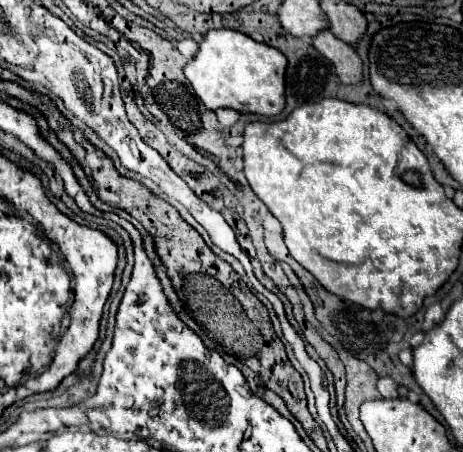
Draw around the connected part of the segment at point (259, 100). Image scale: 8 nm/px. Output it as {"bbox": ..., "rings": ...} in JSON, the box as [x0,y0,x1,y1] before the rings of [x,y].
{"bbox":[184,28,286,116],"rings":[[[220,28],[204,34],[196,56],[184,66],[184,76],[208,110],[232,108],[276,116],[284,110],[284,70],[286,60],[280,50],[254,42],[242,32]]]}

